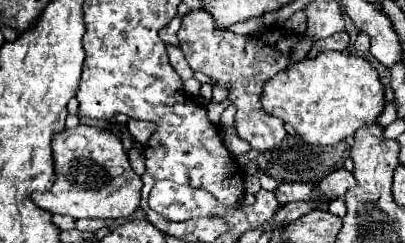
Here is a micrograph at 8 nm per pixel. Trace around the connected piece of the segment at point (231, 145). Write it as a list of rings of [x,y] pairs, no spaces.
[[[223,128],[221,132],[223,132],[223,142],[225,142],[227,150],[229,150],[233,156],[241,156],[241,154],[247,154],[247,152],[251,150],[251,146],[237,136],[235,128]]]

